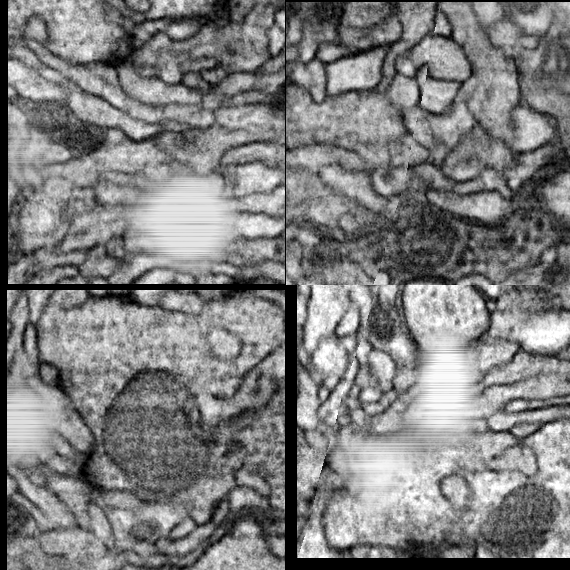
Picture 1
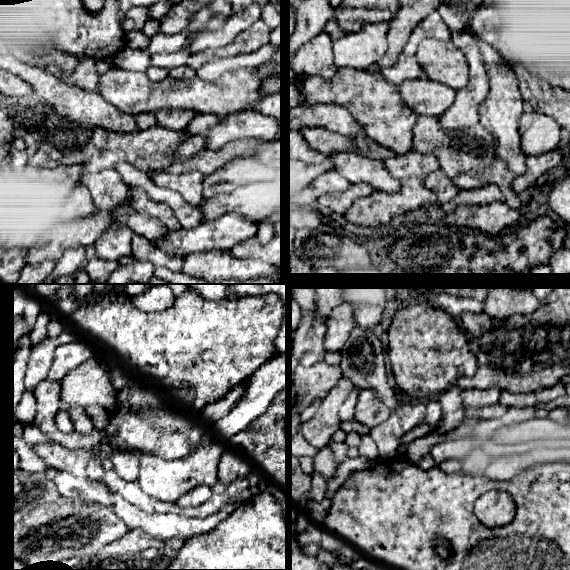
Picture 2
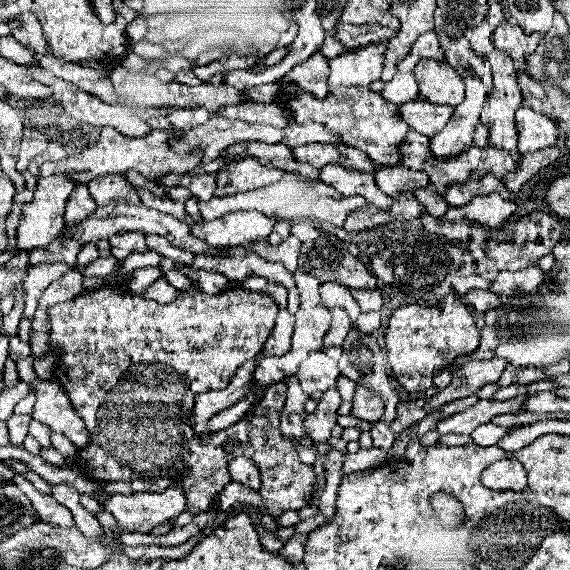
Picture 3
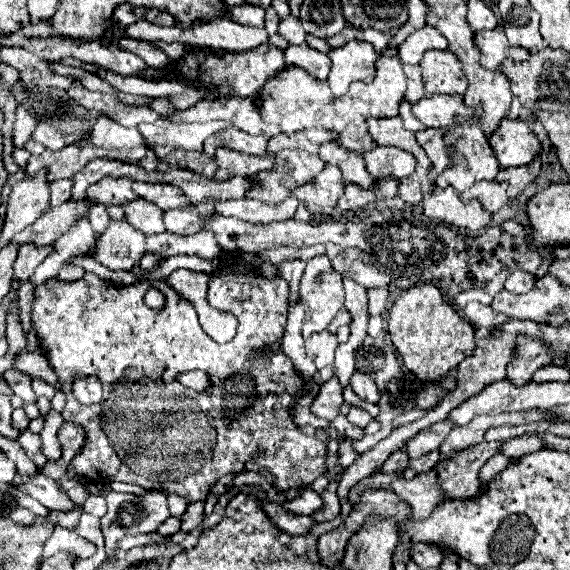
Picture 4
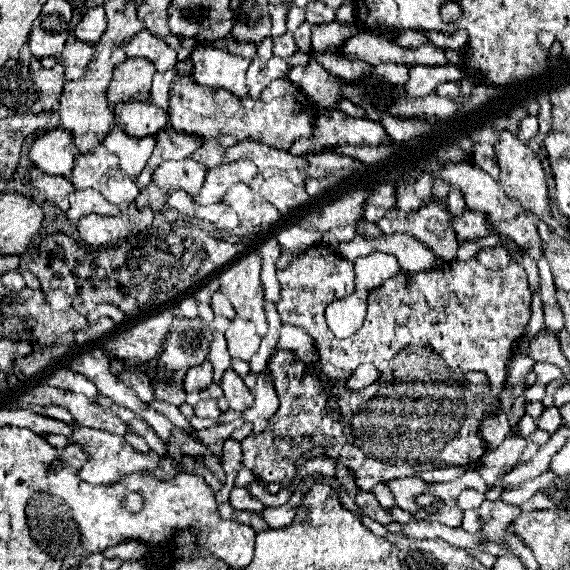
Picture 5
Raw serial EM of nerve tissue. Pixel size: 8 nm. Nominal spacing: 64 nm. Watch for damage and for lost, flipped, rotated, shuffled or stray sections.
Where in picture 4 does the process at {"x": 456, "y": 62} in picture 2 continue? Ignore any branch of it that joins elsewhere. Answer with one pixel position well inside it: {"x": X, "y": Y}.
{"x": 442, "y": 72}

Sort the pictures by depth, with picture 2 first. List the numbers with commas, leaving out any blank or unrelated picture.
2, 3, 1, 5, 4

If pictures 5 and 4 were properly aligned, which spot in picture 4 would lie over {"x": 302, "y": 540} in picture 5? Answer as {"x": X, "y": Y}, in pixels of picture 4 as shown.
{"x": 261, "y": 551}

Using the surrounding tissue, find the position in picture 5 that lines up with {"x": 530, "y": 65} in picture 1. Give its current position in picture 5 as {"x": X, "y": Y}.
{"x": 47, "y": 86}

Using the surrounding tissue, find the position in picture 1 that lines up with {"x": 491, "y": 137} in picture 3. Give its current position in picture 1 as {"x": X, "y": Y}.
{"x": 492, "y": 135}

